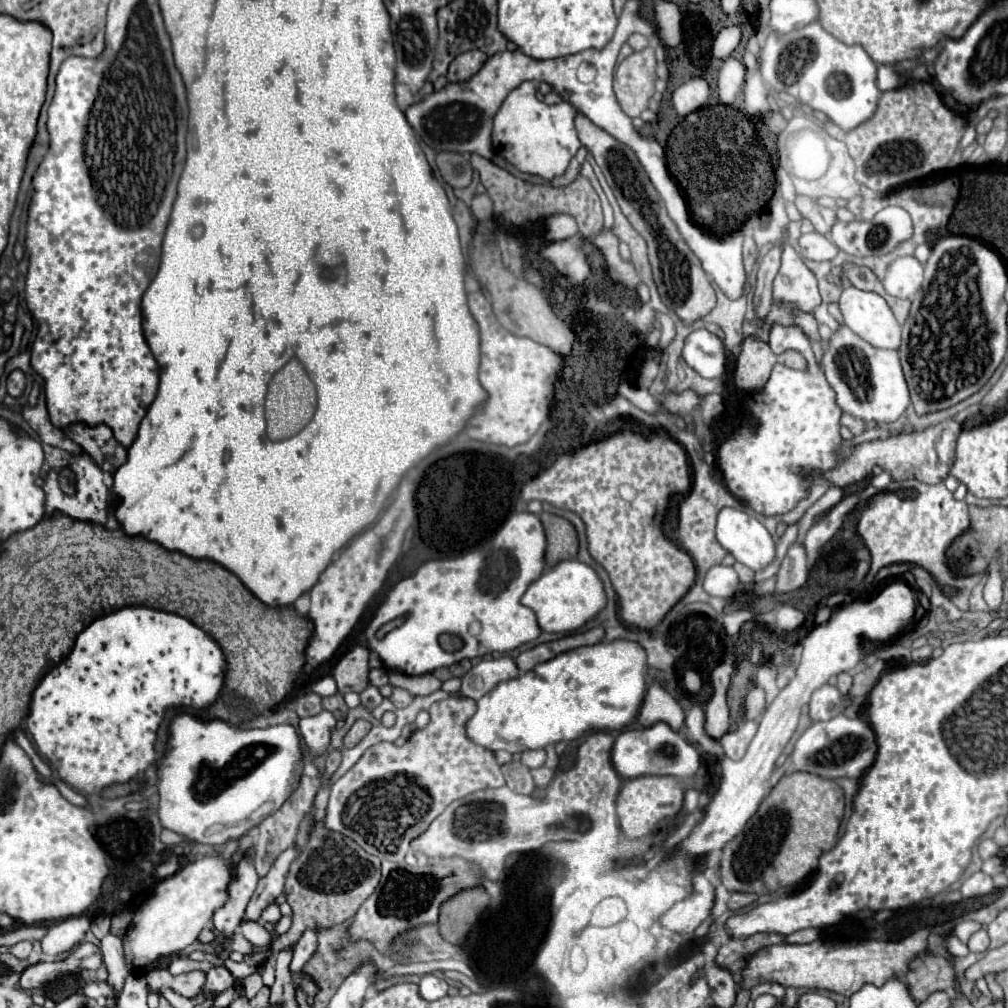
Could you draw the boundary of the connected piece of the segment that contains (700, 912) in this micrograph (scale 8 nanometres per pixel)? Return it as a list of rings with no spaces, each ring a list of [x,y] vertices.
[[[703,873],[693,875],[693,895],[675,903],[663,917],[663,927],[675,933],[693,933],[709,915],[715,905],[715,887],[703,877]]]

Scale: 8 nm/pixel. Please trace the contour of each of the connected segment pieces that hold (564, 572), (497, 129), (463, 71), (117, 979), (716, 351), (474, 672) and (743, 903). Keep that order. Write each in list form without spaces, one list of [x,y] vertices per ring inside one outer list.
[[[561,561],[551,571],[545,571],[537,581],[533,581],[523,595],[523,605],[531,607],[537,615],[539,627],[547,633],[571,633],[595,619],[599,611],[607,605],[607,595],[603,589],[603,581],[595,573],[593,567],[573,561]]]
[[[525,81],[505,97],[493,119],[493,151],[509,161],[517,171],[553,181],[567,171],[571,159],[581,147],[573,117],[575,109],[569,101],[563,99],[557,105],[547,105],[537,99],[533,81]]]
[[[467,51],[463,55],[459,55],[457,59],[453,59],[453,63],[449,65],[449,73],[447,79],[451,83],[465,83],[469,81],[487,61],[487,55],[483,51]]]
[[[107,933],[101,939],[101,953],[103,953],[103,963],[109,969],[107,983],[113,985],[115,989],[123,987],[123,981],[127,977],[127,967],[125,967],[125,957],[123,957],[123,947],[121,947],[121,937],[115,933]]]
[[[697,329],[685,339],[683,357],[701,377],[715,379],[725,375],[725,345],[717,335],[707,329]]]
[[[511,657],[481,659],[463,675],[459,695],[477,701],[481,699],[481,695],[487,695],[489,691],[493,691],[497,683],[515,679],[517,675],[519,675],[519,669]]]
[[[731,893],[731,899],[729,899],[727,905],[729,905],[731,911],[739,911],[743,907],[749,907],[755,901],[757,901],[755,893]]]

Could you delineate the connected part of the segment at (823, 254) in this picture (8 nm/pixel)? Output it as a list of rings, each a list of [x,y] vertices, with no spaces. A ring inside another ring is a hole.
[[[821,233],[801,235],[799,247],[801,247],[801,257],[811,261],[831,261],[839,253],[837,245]]]

